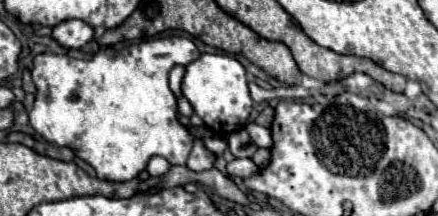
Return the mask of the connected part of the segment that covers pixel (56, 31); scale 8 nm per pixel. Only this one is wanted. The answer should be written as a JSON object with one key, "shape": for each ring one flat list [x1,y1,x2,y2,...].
{"shape":[[70,19,52,29,52,39,60,43,64,49,80,49,94,39,94,29,84,21]]}

